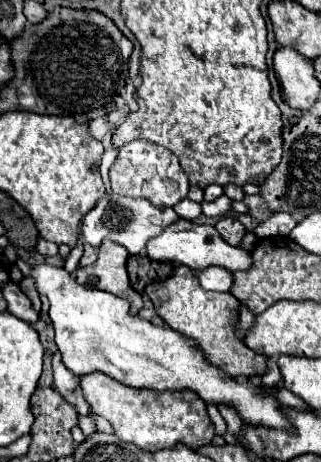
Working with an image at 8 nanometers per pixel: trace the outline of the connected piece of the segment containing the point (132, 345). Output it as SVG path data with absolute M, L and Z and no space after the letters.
M41 264L33 268L33 278L37 280L39 292L49 298L49 316L55 326L57 348L63 356L61 362L73 374L85 376L89 372L103 372L133 388L149 390L189 388L205 404L231 406L247 426L295 432L281 410L281 402L275 396L277 386L265 390L251 380L239 382L229 378L207 360L205 352L195 342L191 342L191 338L181 336L181 332L169 326L159 328L149 320L129 314L129 302L109 292L91 290L77 284L75 278L65 272L65 268Z

